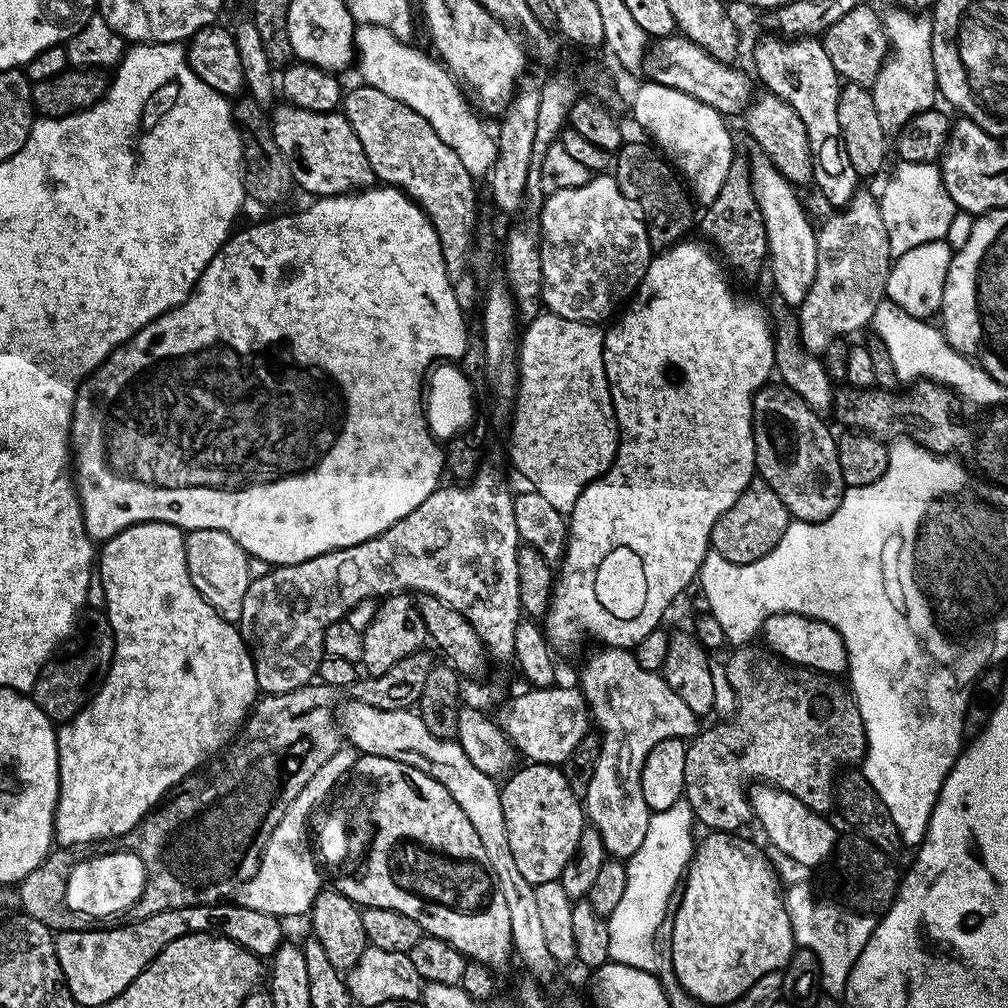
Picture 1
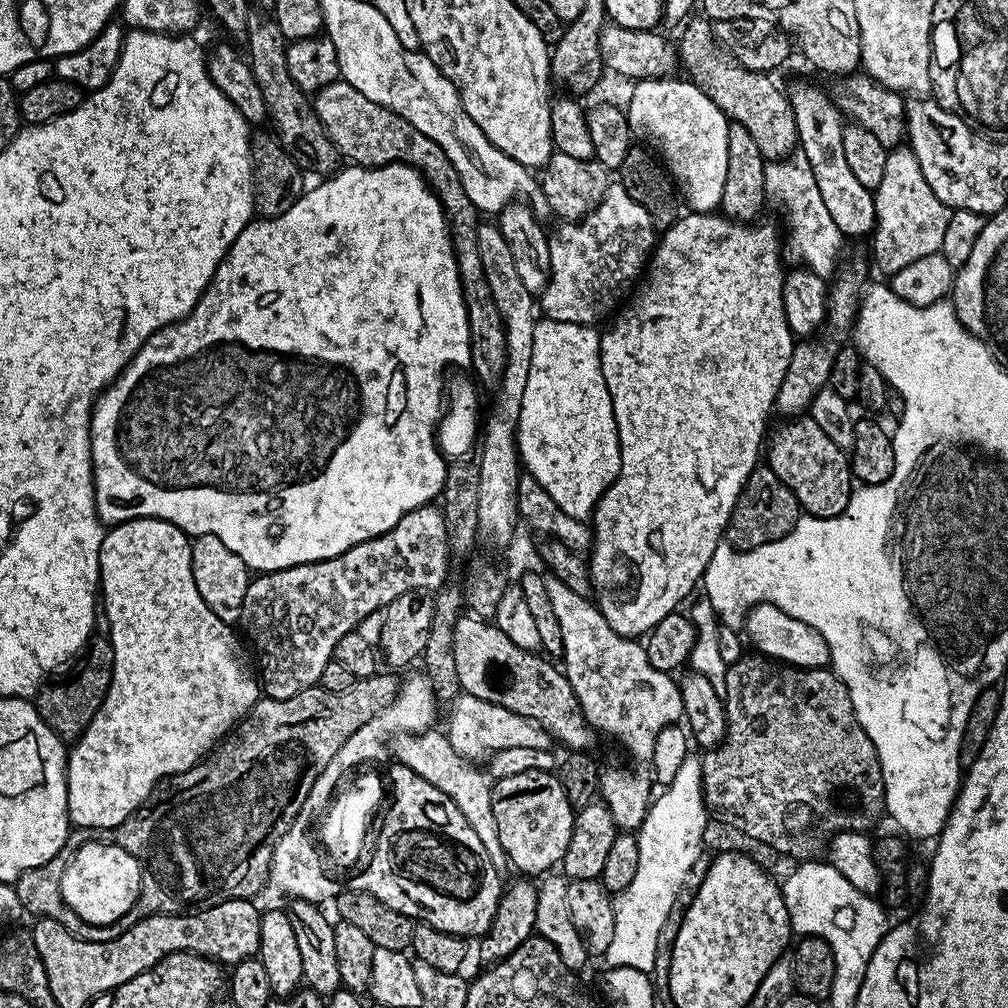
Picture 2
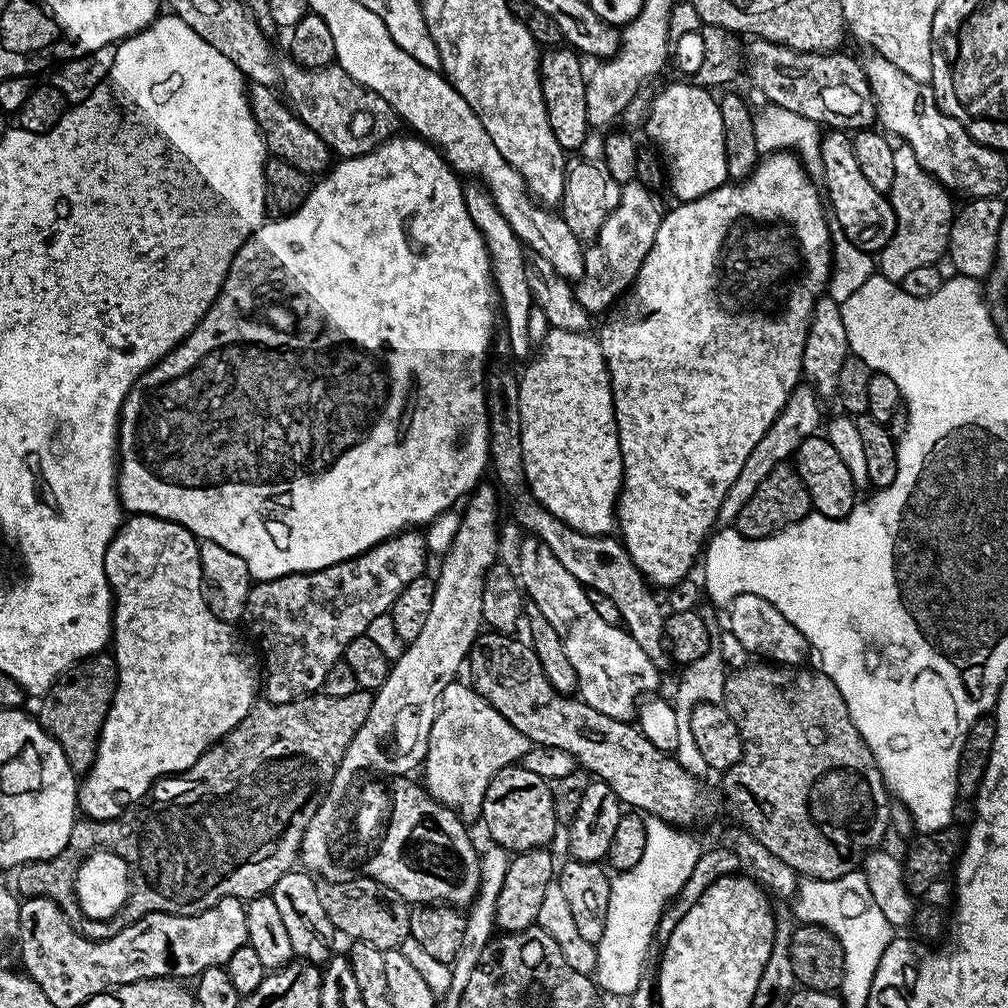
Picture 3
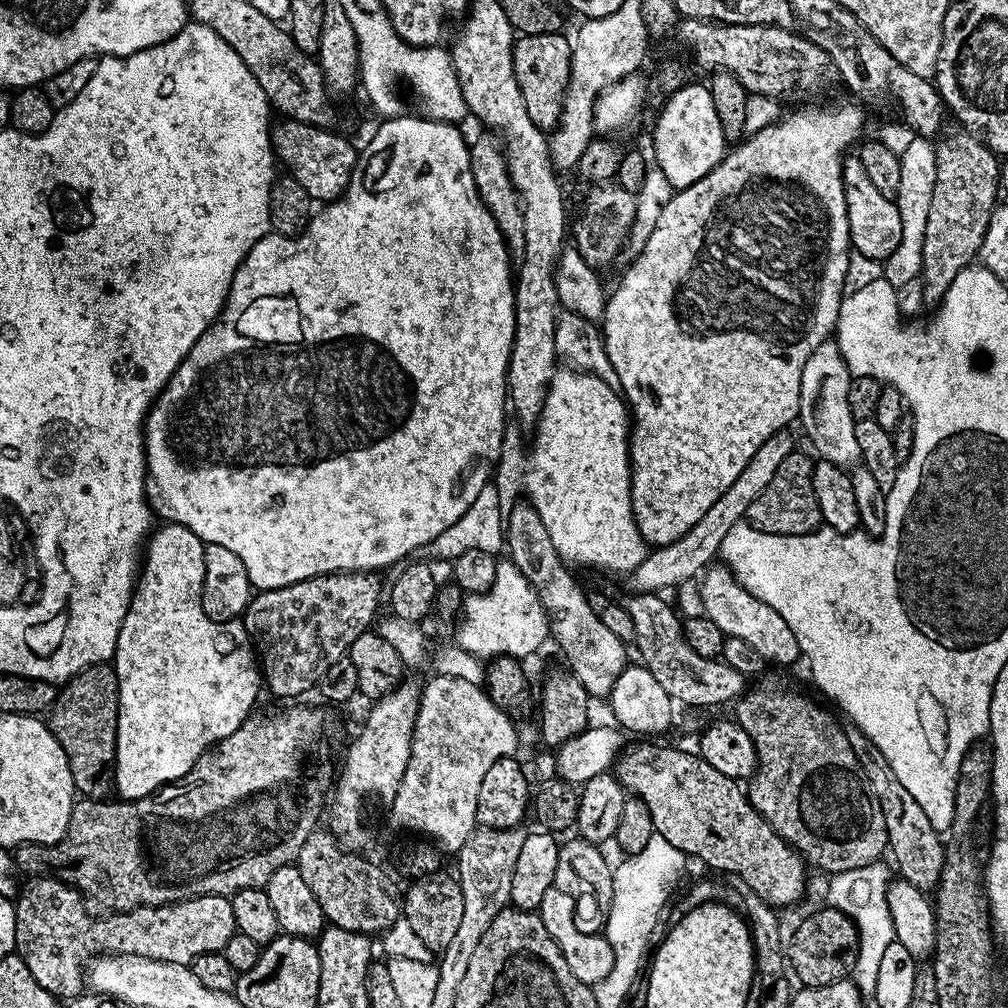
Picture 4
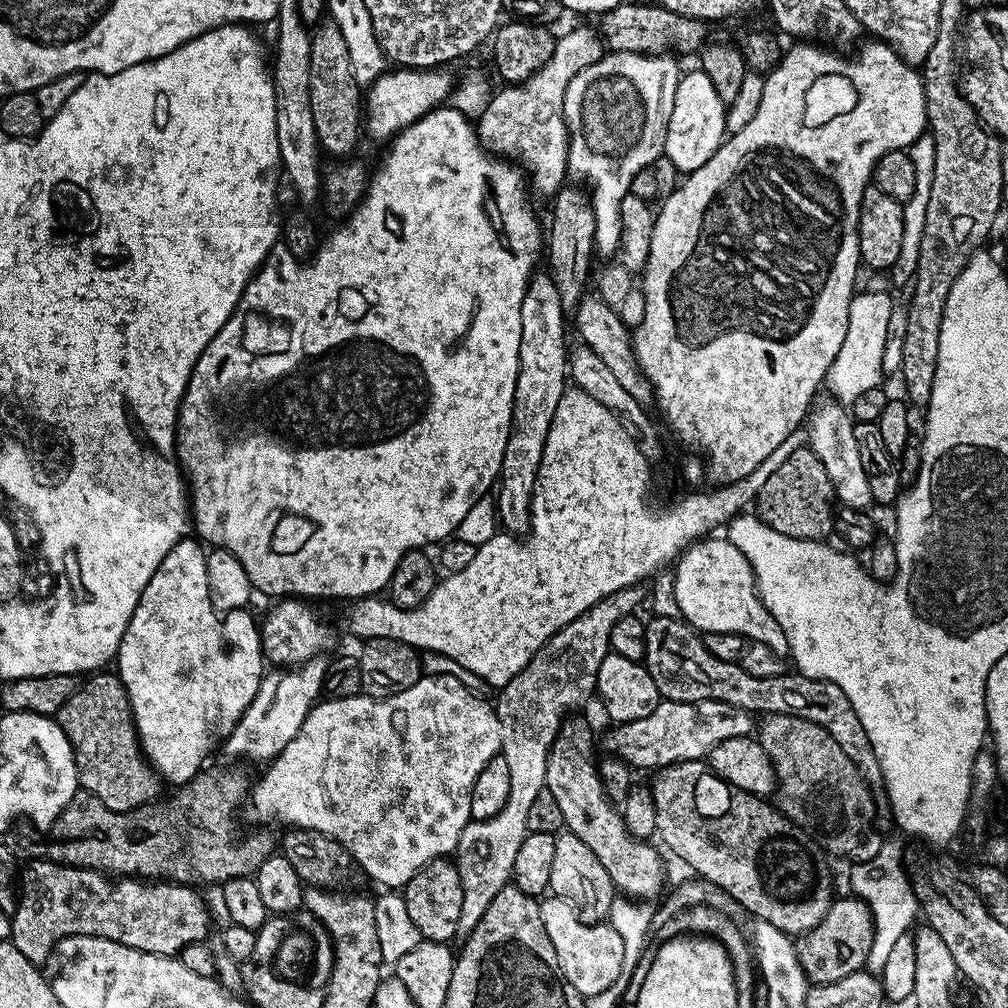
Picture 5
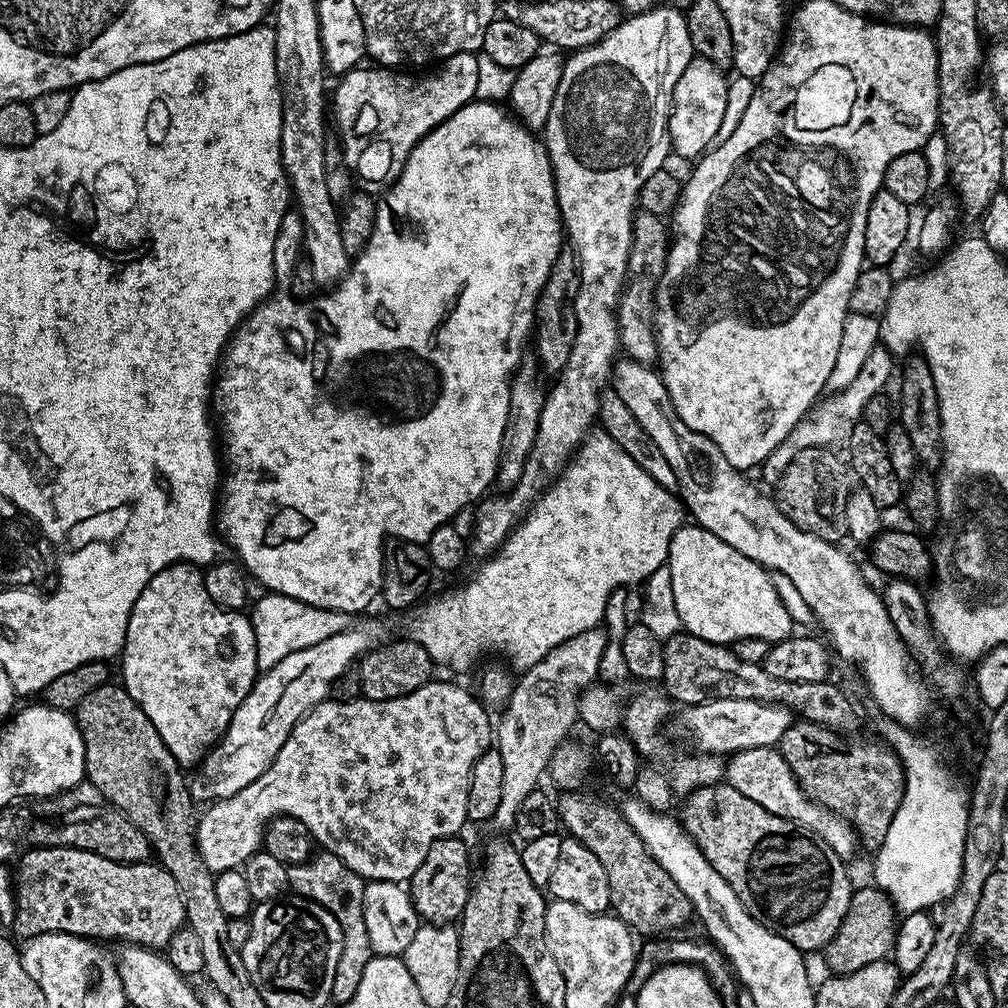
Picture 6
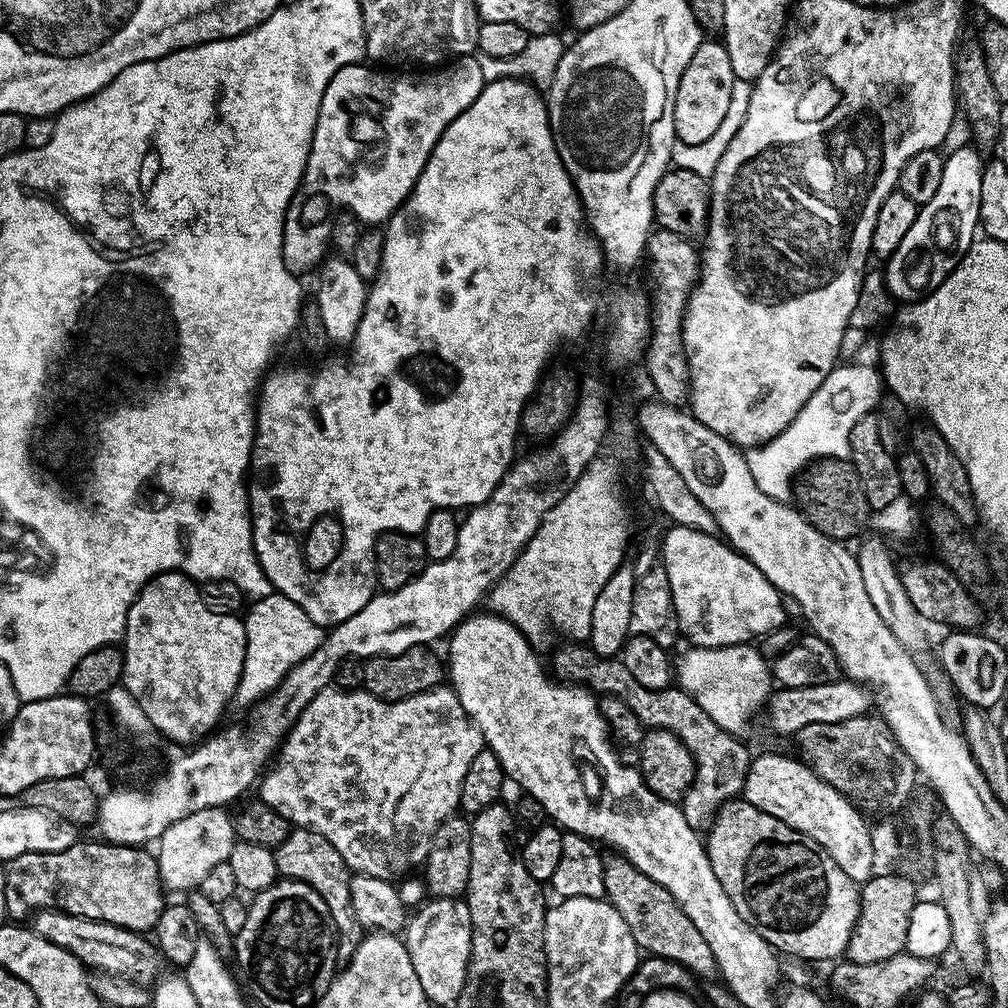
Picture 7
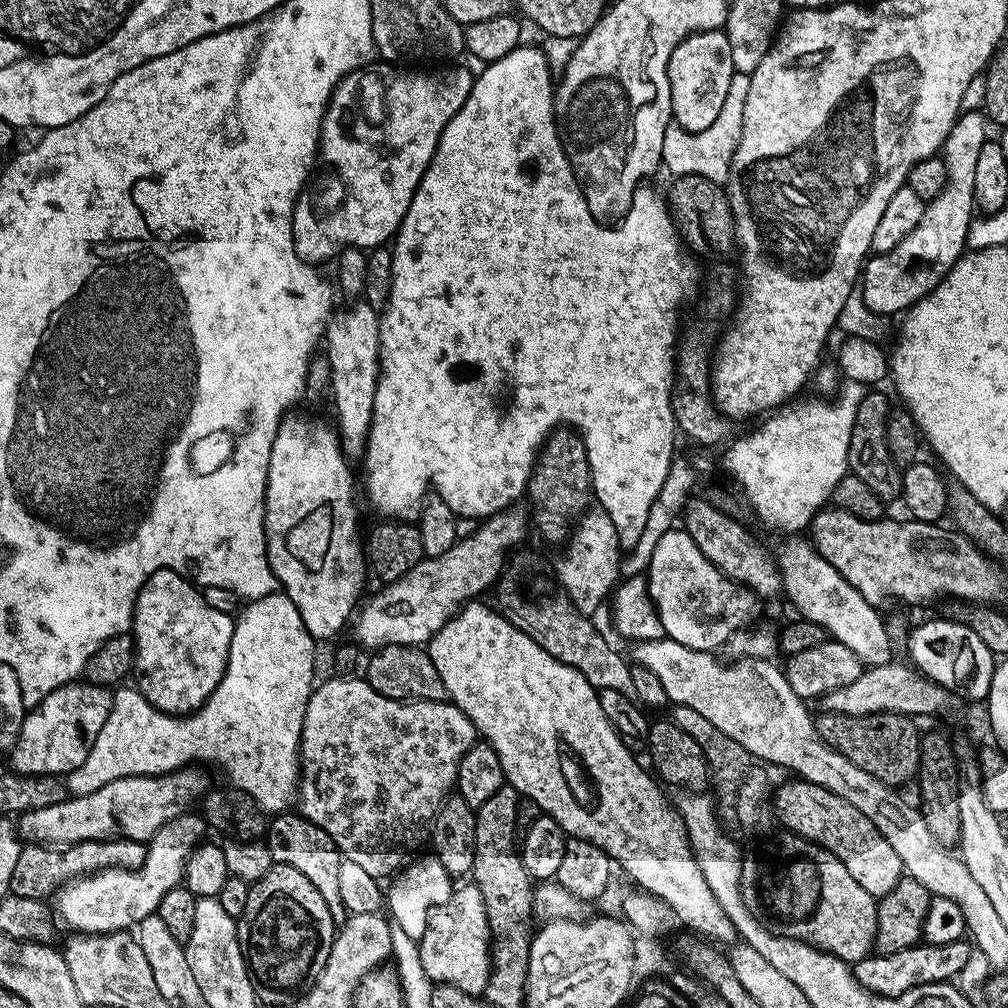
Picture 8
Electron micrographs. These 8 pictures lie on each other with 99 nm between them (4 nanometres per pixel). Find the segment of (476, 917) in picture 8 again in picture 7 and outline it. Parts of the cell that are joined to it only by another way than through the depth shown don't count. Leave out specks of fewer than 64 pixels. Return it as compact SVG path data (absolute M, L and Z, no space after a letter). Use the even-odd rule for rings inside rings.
M429 899L409 915L402 936L408 945L410 962L414 962L414 974L418 974L418 982L422 982L426 998L436 1006L455 1005L466 986L472 945L472 923L467 899Z

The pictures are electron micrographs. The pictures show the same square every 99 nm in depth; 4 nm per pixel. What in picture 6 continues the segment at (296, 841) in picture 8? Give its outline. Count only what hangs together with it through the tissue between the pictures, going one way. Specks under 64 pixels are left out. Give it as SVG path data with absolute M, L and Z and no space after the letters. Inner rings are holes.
M320 850L301 864L288 865L289 889L297 896L318 902L318 906L326 906L326 910L338 918L338 926L342 926L342 954L338 954L338 970L334 970L332 987L332 1000L340 1006L354 998L358 982L362 982L362 970L366 970L374 955L370 946L370 934L366 934L366 918L362 906L365 883L363 876L350 870L350 866L346 866L346 862L342 862L342 858L333 852Z

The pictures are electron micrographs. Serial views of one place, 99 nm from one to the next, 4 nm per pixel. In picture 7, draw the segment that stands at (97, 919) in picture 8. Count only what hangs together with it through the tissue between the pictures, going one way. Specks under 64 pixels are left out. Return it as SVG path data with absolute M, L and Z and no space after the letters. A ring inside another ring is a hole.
M224 808L198 810L195 814L186 814L186 818L174 822L161 834L158 841L160 852L155 853L156 865L160 882L169 893L188 894L199 889L202 878L206 878L214 866L228 863L230 850L238 839L238 828L233 817L231 820L226 813Z

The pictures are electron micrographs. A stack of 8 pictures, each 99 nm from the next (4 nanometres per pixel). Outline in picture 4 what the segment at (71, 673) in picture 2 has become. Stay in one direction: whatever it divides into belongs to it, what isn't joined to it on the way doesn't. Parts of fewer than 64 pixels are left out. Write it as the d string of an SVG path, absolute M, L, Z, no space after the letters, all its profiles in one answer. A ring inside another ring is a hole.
M111 663L92 664L84 668L77 676L71 676L57 691L56 701L46 716L48 729L54 734L66 762L70 766L72 781L77 793L90 800L102 800L111 797L114 792L113 768L116 763L116 735L118 734L118 702L120 701L120 680L116 677L115 667Z

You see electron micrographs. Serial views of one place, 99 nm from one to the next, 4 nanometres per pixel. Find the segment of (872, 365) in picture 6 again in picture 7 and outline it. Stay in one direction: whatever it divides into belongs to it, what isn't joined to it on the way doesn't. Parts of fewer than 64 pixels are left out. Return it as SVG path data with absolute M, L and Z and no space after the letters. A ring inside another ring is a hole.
M852 364L848 368L848 376L844 376L840 366L833 367L832 372L826 374L826 382L822 382L822 386L810 394L806 406L798 410L794 422L790 422L782 434L747 453L750 474L754 474L754 482L762 494L770 494L770 498L775 500L791 501L794 496L792 476L799 477L818 460L848 460L850 430L854 430L854 422L875 413L876 404L885 392L886 385L879 367Z

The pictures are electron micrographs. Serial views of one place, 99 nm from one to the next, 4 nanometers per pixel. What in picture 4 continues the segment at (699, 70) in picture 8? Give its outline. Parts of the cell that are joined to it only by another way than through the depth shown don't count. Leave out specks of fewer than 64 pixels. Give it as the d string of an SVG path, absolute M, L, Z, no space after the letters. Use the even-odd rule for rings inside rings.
M689 82L665 100L668 101L652 132L652 144L656 147L654 164L669 179L672 189L679 190L694 186L698 178L706 178L720 164L726 155L726 141L714 110L714 98L710 98L710 90L703 83Z

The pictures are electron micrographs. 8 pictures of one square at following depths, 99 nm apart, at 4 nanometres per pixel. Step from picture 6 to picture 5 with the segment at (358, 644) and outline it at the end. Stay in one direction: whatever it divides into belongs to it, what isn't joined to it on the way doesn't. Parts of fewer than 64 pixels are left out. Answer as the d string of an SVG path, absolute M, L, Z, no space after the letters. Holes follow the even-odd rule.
M324 658L308 660L305 664L289 667L279 676L279 671L272 670L260 681L258 694L250 702L234 730L222 744L222 752L228 756L245 756L248 760L271 762L298 734L302 722L308 716L313 704L321 699L324 675L329 661Z

